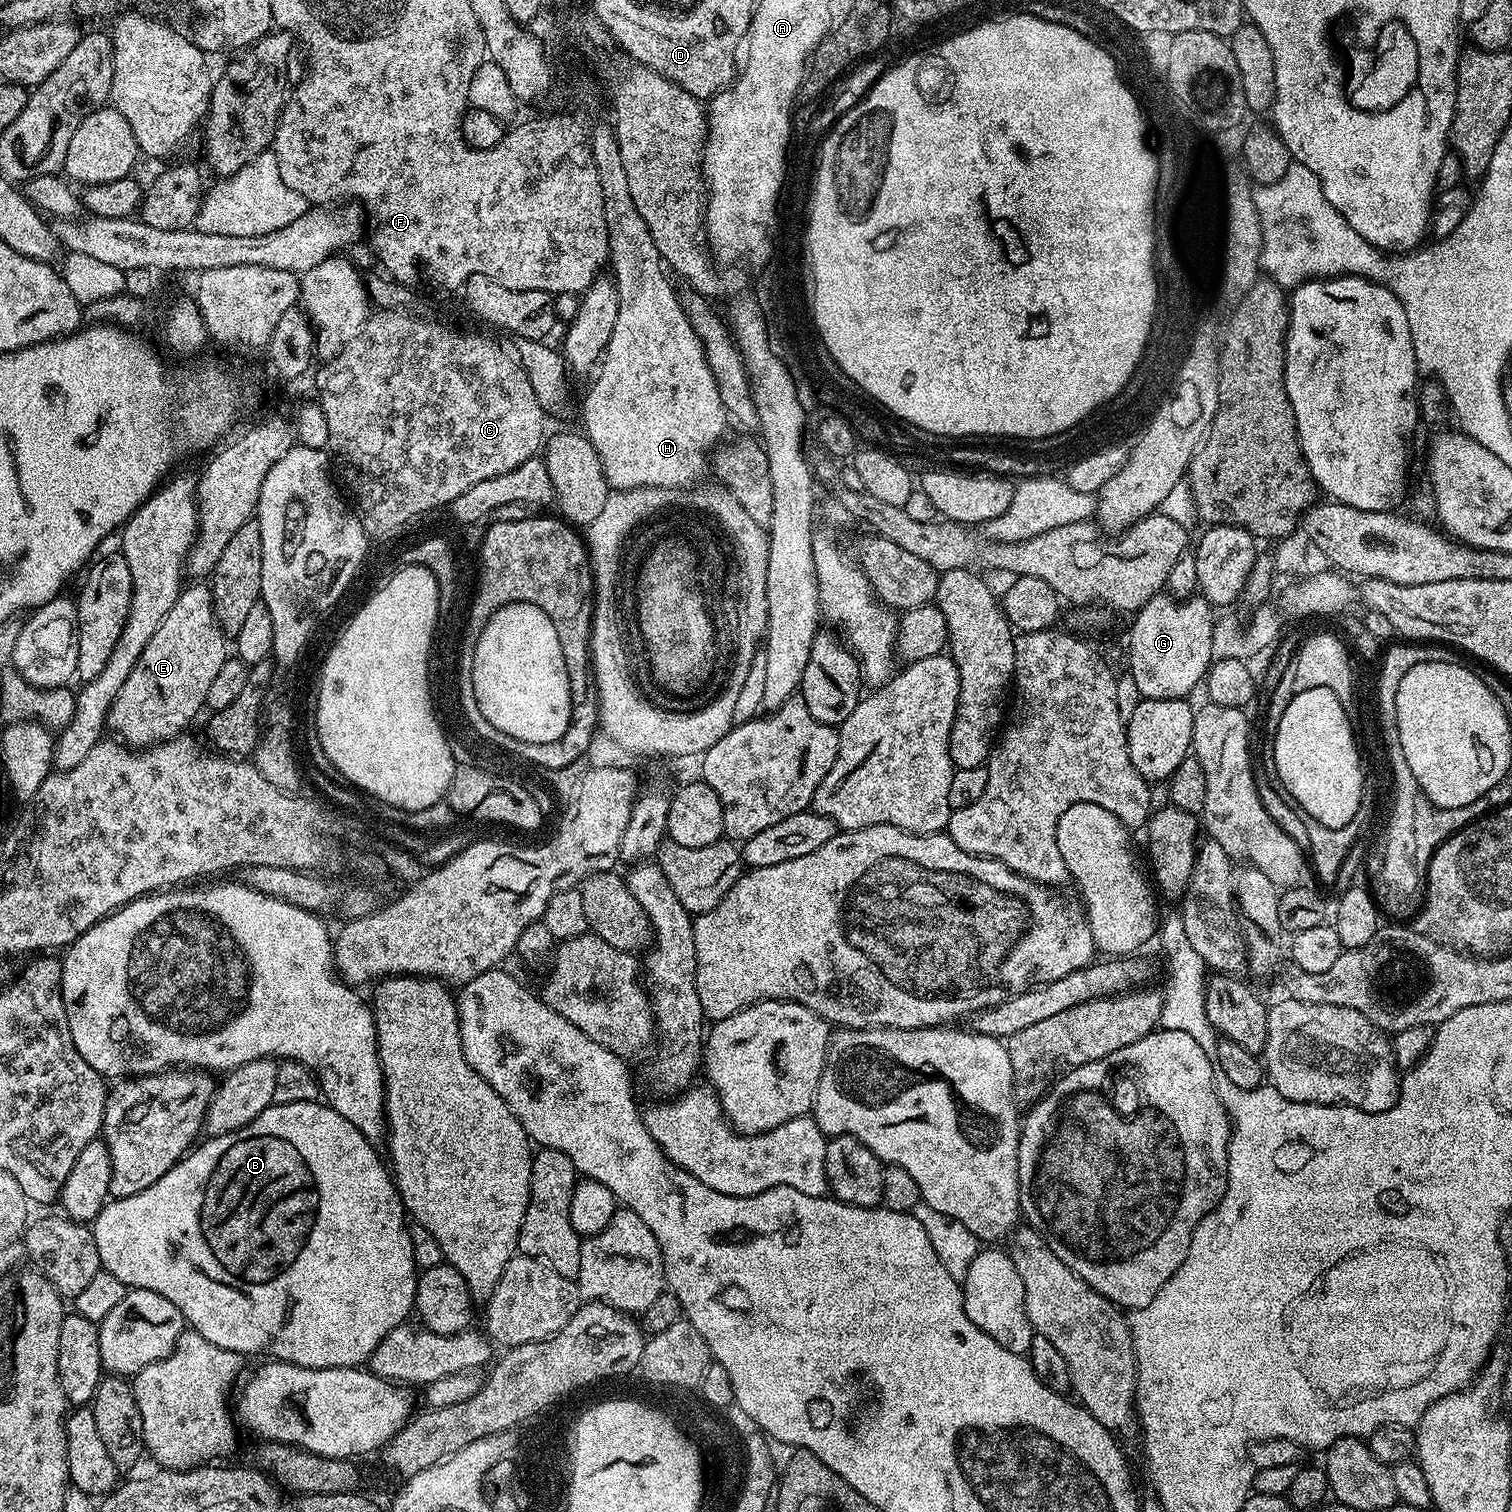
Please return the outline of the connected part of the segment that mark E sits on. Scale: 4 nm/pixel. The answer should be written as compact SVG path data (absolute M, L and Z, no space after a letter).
M202 582L183 587L173 609L166 614L166 619L158 626L157 633L146 644L130 677L118 692L118 697L110 706L107 731L116 735L125 745L132 748L151 747L162 741L172 740L181 735L185 728L205 707L206 693L214 682L215 675L228 658L226 652L226 634L221 630L213 610L211 587Z

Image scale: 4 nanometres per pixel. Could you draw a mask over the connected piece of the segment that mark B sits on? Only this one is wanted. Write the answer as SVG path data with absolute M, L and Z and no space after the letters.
M314 1100L290 1102L289 1104L273 1103L266 1110L262 1110L262 1114L258 1114L258 1118L254 1118L254 1122L221 1136L208 1136L205 1141L205 1144L203 1142L197 1143L187 1156L183 1156L173 1168L166 1170L166 1174L162 1174L162 1178L158 1178L158 1182L154 1182L154 1186L146 1186L146 1190L142 1190L142 1194L130 1194L130 1198L122 1198L121 1200L109 1199L108 1203L104 1205L102 1211L90 1224L94 1234L94 1242L98 1246L101 1269L114 1274L114 1278L118 1278L118 1282L122 1282L129 1289L154 1290L154 1294L162 1294L162 1298L174 1302L174 1306L178 1306L178 1310L184 1315L185 1325L191 1331L202 1334L202 1338L206 1338L206 1342L214 1342L214 1346L222 1346L222 1350L234 1350L245 1358L264 1356L260 1358L271 1358L273 1361L285 1364L297 1364L303 1368L359 1368L367 1365L371 1361L376 1347L386 1338L386 1334L390 1334L390 1330L405 1323L413 1315L416 1307L416 1277L418 1275L418 1269L414 1262L414 1246L410 1242L410 1231L406 1224L404 1228L406 1209L404 1203L400 1201L400 1192L396 1188L396 1181L389 1165L385 1163L382 1156L382 1161L380 1161L380 1156L376 1153L377 1145L368 1140L362 1134L362 1130L358 1130L358 1126L354 1126L354 1122L346 1122L346 1118L342 1118L342 1114L338 1114L338 1110L329 1108L327 1103Z

